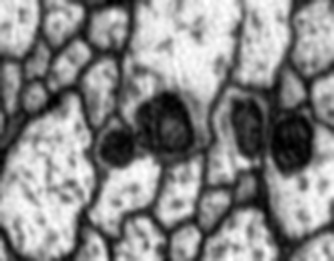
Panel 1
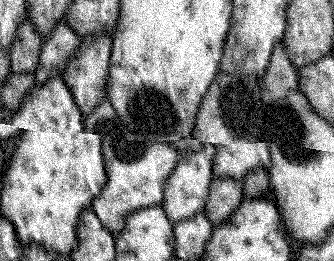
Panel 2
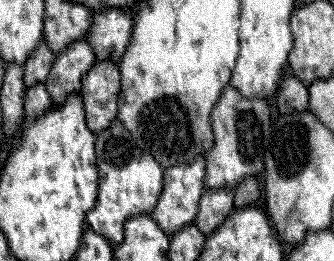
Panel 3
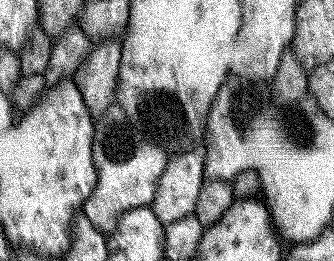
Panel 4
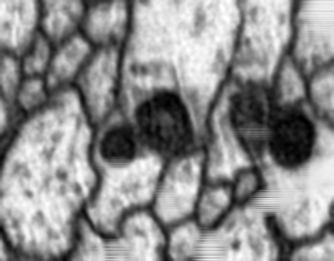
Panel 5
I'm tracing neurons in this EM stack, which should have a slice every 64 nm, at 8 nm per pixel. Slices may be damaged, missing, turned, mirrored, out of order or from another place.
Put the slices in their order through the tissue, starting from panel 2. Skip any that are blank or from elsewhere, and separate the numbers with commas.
2, 4, 5, 1, 3

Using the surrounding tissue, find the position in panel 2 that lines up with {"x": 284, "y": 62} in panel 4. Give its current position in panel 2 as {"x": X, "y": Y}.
{"x": 274, "y": 62}

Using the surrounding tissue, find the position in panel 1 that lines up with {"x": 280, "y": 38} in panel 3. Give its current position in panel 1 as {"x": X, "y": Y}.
{"x": 280, "y": 38}

